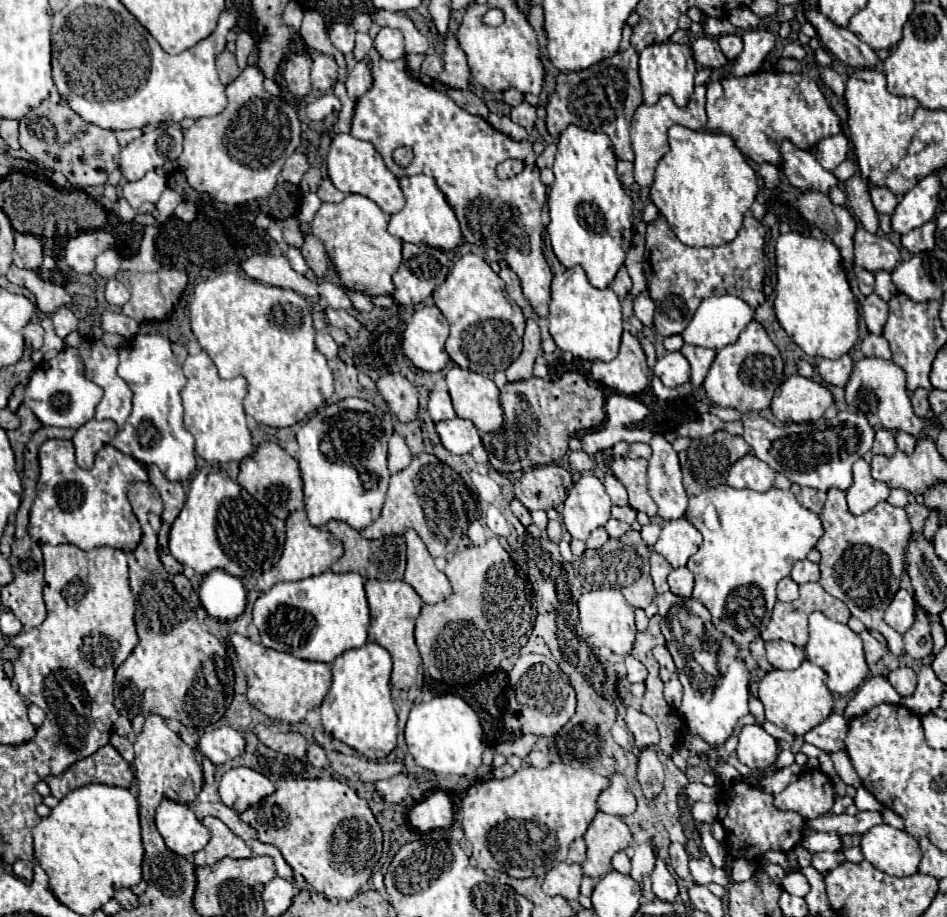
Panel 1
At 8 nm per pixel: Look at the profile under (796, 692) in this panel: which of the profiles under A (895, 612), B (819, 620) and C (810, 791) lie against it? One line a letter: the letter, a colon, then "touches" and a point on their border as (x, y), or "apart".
A: apart
B: touches (825, 672)
C: apart

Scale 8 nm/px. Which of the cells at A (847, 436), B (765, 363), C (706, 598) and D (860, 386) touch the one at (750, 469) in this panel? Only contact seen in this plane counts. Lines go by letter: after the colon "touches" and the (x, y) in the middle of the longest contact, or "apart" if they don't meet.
A: touches (764, 461)
B: apart
C: touches (748, 488)
D: apart

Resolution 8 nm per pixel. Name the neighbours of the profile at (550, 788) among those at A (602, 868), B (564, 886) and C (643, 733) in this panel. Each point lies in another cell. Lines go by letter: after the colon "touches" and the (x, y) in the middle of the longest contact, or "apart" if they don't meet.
A: touches (589, 824)
B: touches (552, 868)
C: apart

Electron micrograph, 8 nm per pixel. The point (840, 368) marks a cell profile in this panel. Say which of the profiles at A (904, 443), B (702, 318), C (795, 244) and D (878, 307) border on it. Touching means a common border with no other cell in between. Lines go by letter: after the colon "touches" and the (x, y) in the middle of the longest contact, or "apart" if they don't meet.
A: apart
B: apart
C: touches (832, 359)
D: apart

